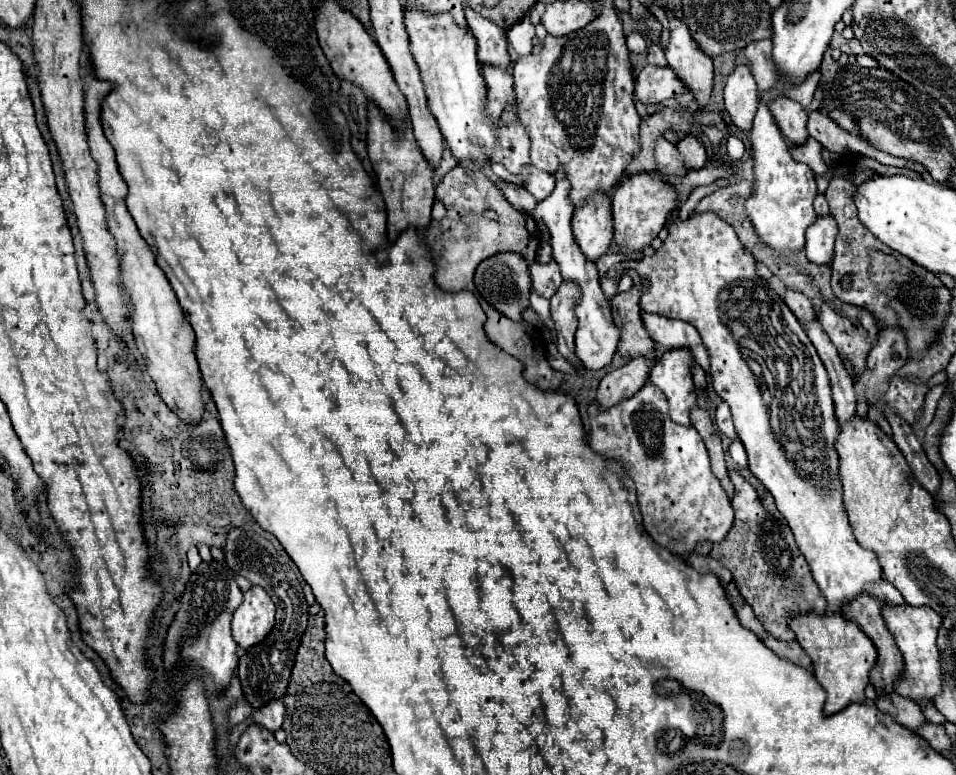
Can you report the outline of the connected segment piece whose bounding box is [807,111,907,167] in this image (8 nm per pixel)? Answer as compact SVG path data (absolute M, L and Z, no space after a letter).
M813 111L809 115L807 131L809 131L809 137L817 139L831 153L839 153L839 155L847 153L847 151L863 153L871 159L877 159L883 165L895 165L895 167L905 167L905 163L907 163L905 159L897 159L879 149L871 149L867 145L867 141L863 141L857 133L847 133L837 123L833 123L829 117L823 117L821 111Z

